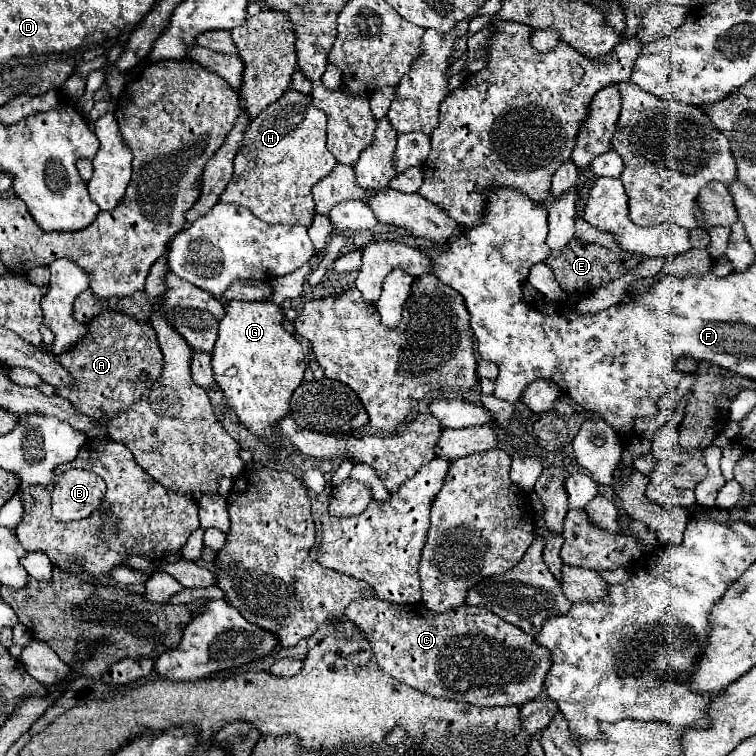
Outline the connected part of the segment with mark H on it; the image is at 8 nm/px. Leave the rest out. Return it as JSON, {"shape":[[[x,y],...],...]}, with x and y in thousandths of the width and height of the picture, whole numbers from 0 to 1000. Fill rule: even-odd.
{"shape":[[[384,118],[331,163],[310,210],[310,231],[291,266],[331,274],[339,287],[360,298],[410,300],[413,284],[418,282],[413,247],[442,218],[444,210],[431,194],[431,149],[410,136],[410,126]]]}

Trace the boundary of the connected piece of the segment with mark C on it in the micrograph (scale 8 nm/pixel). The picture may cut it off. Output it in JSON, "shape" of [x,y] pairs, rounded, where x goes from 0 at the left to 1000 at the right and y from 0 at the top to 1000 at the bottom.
{"shape":[[[495,790],[471,792],[463,798],[458,816],[474,824],[474,829],[484,837],[503,888],[516,890],[521,898],[563,919],[590,922],[635,935],[653,935],[672,930],[693,933],[720,914],[717,903],[722,898],[722,888],[728,885],[728,861],[722,861],[722,856],[712,856],[704,840],[696,840],[690,832],[669,824],[667,819],[659,819],[659,813],[643,808],[643,803],[608,800],[593,811],[571,811],[569,806],[558,803],[558,798],[521,800]]]}

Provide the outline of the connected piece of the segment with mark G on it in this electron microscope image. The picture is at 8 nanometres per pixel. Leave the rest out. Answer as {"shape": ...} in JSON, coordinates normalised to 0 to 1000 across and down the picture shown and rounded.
{"shape":[[[304,398],[280,464],[286,507],[315,546],[317,560],[362,589],[370,581],[360,575],[360,565],[384,544],[386,517],[399,507],[405,488],[399,456],[373,433],[376,419],[376,411],[360,398]]]}

